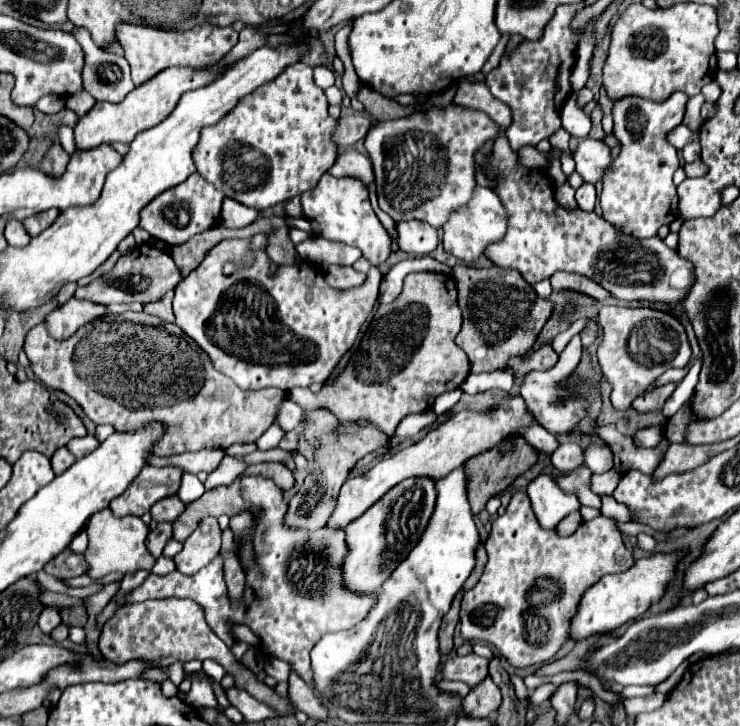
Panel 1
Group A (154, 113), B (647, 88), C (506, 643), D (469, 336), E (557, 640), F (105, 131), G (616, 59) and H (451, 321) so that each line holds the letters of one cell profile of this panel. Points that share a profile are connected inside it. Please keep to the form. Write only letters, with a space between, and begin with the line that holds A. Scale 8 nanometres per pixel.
A F
B G
C E
D
H

